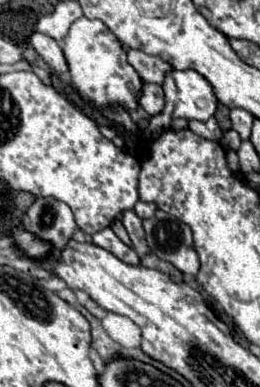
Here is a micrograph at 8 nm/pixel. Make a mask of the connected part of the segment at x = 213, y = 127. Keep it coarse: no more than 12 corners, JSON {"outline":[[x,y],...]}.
{"outline":[[215,118],[189,122],[189,128],[207,140],[221,140]]}

